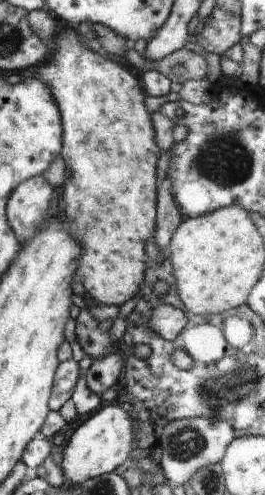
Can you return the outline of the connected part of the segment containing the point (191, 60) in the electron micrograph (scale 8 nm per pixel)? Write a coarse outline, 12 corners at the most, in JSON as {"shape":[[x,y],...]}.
{"shape":[[130,46],[134,67],[156,70],[171,82],[207,79],[205,57],[180,48],[151,62]]}

